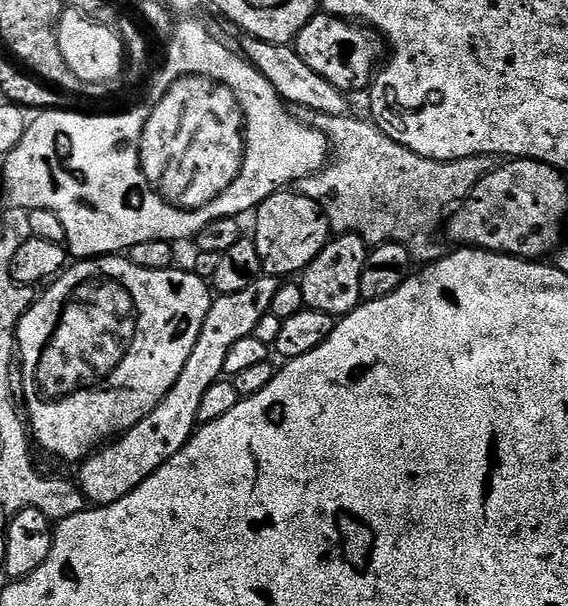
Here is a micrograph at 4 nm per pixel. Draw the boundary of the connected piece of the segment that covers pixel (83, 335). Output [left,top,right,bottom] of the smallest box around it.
[16,255,212,463]

